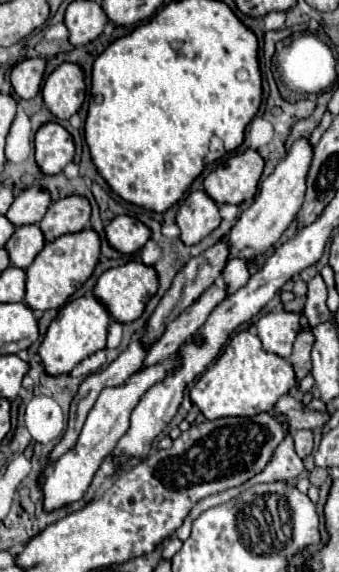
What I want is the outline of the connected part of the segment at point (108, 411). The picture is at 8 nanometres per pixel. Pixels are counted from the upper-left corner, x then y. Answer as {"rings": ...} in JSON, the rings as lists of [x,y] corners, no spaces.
{"rings":[[[175,351],[171,353],[163,363],[151,365],[151,367],[141,367],[139,371],[135,371],[121,387],[107,387],[101,391],[97,403],[93,405],[93,409],[87,415],[87,421],[79,433],[79,439],[75,443],[73,449],[69,449],[53,467],[53,473],[47,477],[45,481],[45,509],[53,511],[57,507],[65,507],[73,501],[79,501],[83,497],[83,493],[87,491],[99,463],[111,455],[111,451],[117,447],[117,441],[127,433],[129,429],[129,417],[131,411],[135,409],[135,405],[139,403],[139,399],[147,393],[149,387],[153,387],[155,383],[163,381],[167,375],[171,375],[175,369],[181,367],[181,353]]]}

